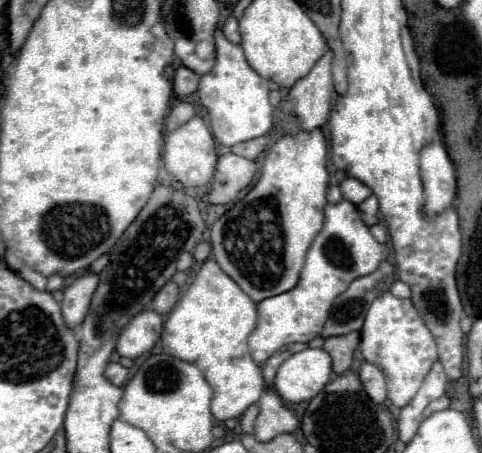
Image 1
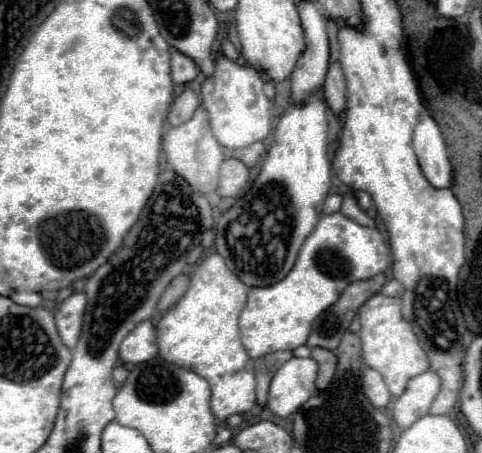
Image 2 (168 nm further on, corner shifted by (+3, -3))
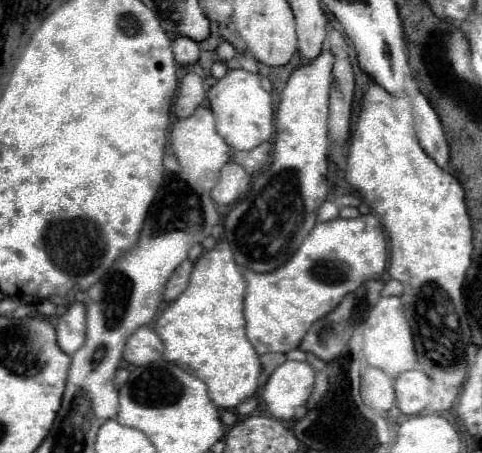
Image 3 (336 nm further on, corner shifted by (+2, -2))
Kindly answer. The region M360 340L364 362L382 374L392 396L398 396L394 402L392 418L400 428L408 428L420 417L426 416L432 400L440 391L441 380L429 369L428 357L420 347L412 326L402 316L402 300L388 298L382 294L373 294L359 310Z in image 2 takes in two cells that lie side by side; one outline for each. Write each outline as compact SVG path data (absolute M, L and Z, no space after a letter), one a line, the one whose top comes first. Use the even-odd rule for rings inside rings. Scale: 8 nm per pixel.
M373 294L359 310L360 340L362 340L362 356L364 362L382 374L392 396L400 396L405 390L405 384L413 376L429 369L428 357L420 347L412 326L402 316L402 300L388 298L382 294Z
M430 369L413 376L405 384L404 392L401 392L394 402L394 410L392 410L394 422L400 428L408 428L420 417L426 416L440 387L440 377Z

